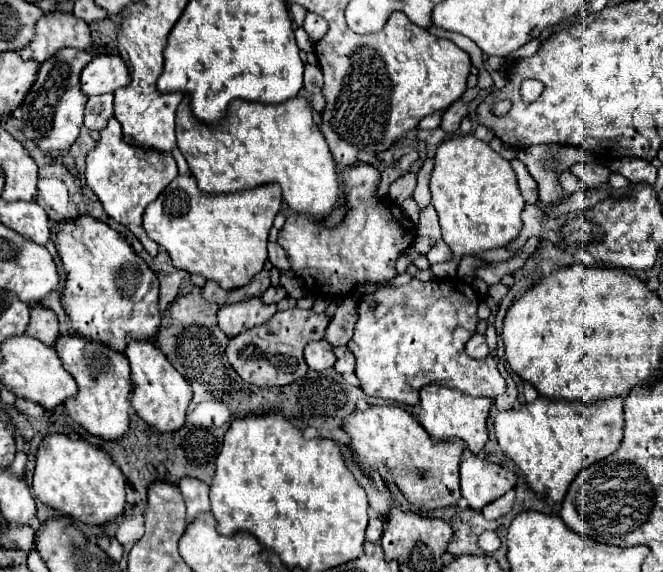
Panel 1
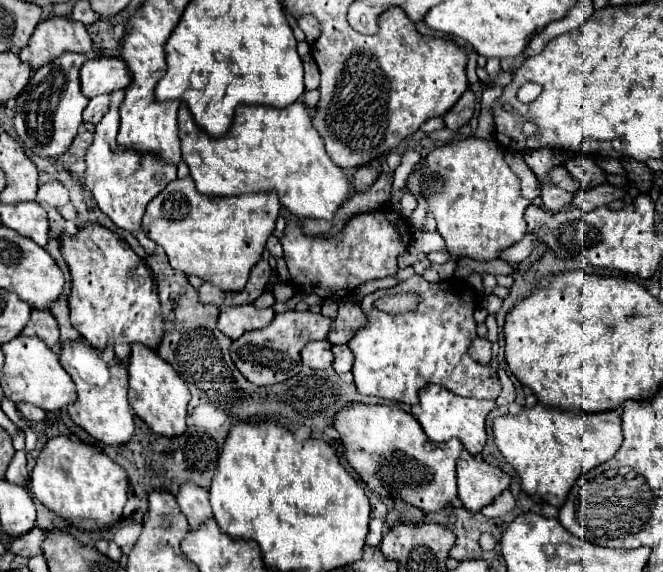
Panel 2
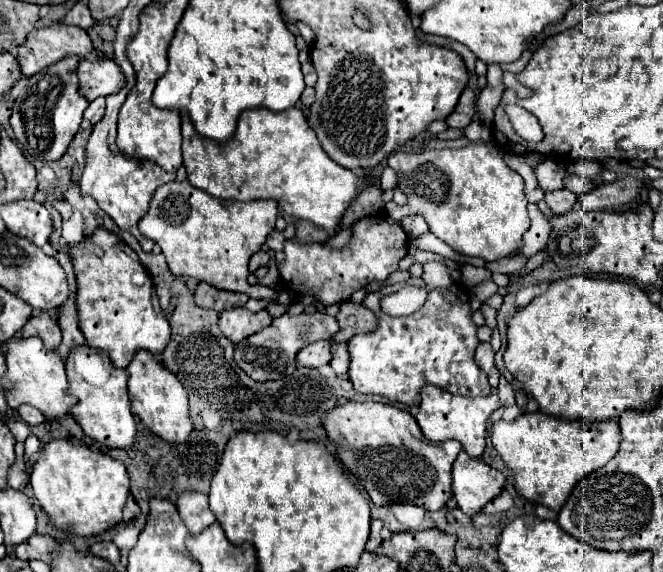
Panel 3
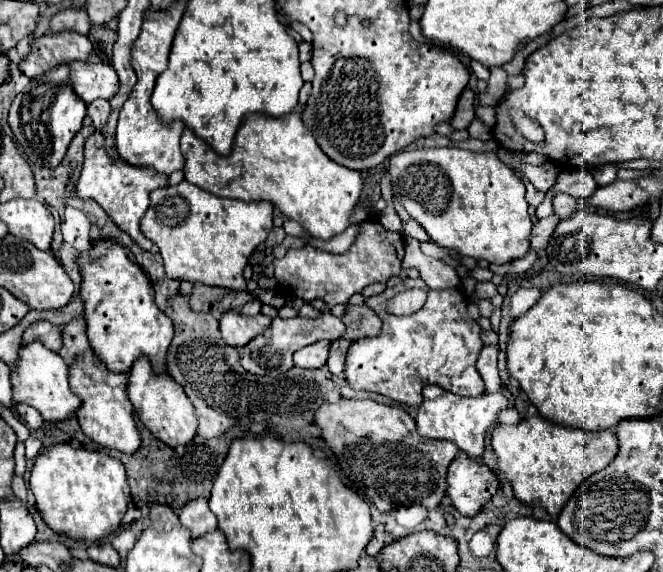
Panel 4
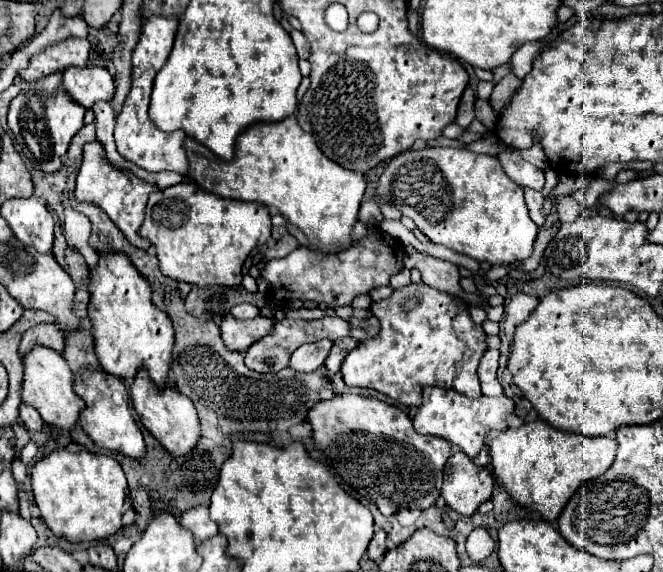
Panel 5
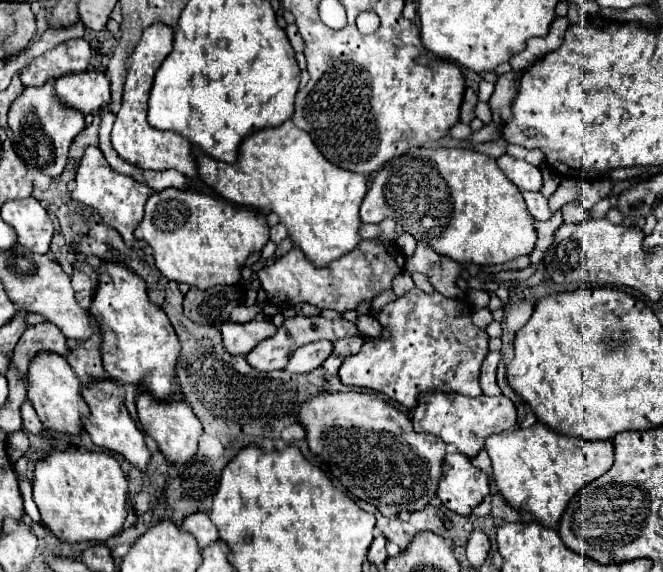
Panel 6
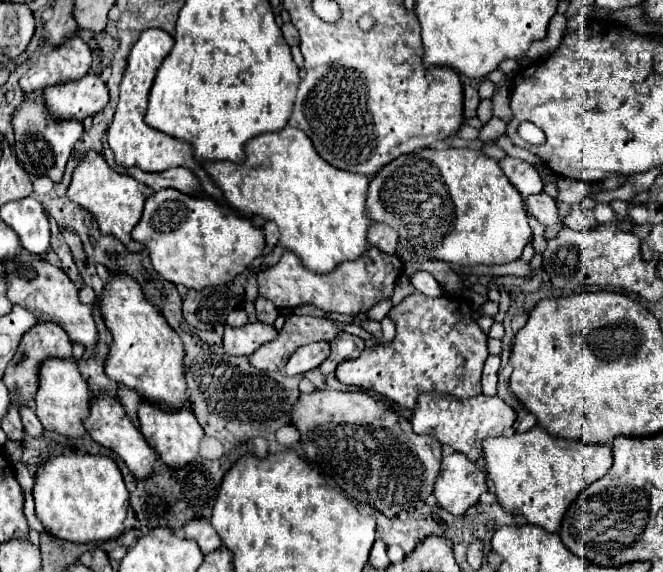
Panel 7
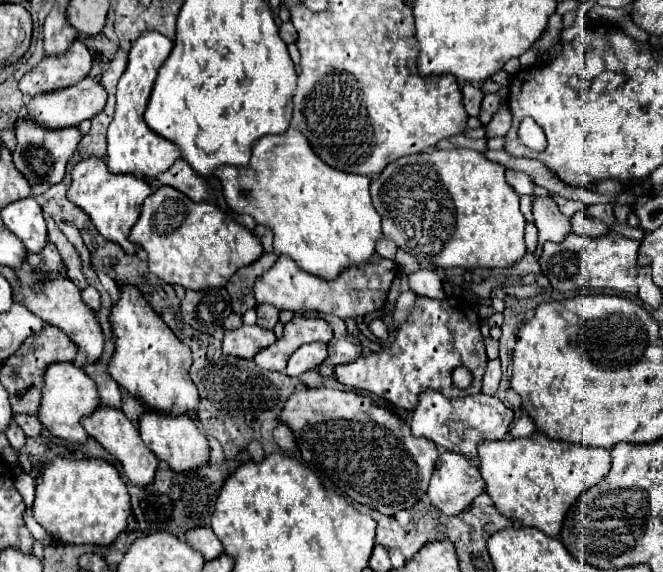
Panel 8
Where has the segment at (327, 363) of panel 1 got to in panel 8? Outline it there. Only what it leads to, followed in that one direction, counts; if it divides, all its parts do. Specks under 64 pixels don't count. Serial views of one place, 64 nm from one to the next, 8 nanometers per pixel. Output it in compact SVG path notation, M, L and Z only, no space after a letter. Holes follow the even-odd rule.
M312 342L312 344L304 344L300 346L288 360L288 366L286 366L286 374L288 376L300 376L304 374L306 370L312 370L316 366L320 366L328 356L328 350L326 350L326 344L324 342Z

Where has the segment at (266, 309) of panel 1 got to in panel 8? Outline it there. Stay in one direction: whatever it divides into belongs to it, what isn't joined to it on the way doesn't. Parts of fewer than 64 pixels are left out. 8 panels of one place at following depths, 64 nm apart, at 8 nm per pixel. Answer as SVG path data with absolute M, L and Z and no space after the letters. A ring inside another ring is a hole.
M258 324L254 326L240 326L238 330L226 330L222 340L222 352L228 356L238 358L252 358L262 348L276 342L276 336L272 330L262 328Z

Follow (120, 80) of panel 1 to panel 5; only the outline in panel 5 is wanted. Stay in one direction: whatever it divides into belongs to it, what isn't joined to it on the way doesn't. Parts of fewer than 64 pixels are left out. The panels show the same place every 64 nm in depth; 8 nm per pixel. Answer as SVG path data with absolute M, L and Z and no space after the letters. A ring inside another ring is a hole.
M84 66L64 70L64 90L84 108L92 108L94 102L110 100L116 86L108 68Z

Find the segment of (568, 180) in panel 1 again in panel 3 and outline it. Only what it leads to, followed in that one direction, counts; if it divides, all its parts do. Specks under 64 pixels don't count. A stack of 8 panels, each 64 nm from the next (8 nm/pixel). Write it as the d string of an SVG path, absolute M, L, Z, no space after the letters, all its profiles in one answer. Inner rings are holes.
M544 160L542 164L538 164L534 168L536 172L536 178L538 178L538 184L542 190L558 190L558 188L564 188L564 176L568 174L564 164L558 162L558 160Z

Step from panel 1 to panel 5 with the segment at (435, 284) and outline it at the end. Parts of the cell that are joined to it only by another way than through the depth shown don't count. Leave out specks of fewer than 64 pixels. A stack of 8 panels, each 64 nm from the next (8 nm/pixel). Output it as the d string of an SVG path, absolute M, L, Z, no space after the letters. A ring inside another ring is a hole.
M412 282L410 286L394 290L390 298L380 300L380 302L372 302L370 310L380 320L382 330L376 338L358 342L358 346L352 352L348 352L348 356L344 358L340 372L342 372L342 378L348 386L378 390L378 392L382 392L382 394L390 396L392 400L406 404L406 406L418 406L422 388L426 388L426 386L440 386L446 390L456 390L458 394L464 394L470 398L482 396L476 368L478 368L478 362L486 350L486 334L484 334L482 326L472 322L472 318L468 314L468 304L462 298L458 298L454 294L438 292L430 286L426 286L424 282L418 282L418 284ZM406 296L420 296L420 304L410 312L400 310L400 302Z

